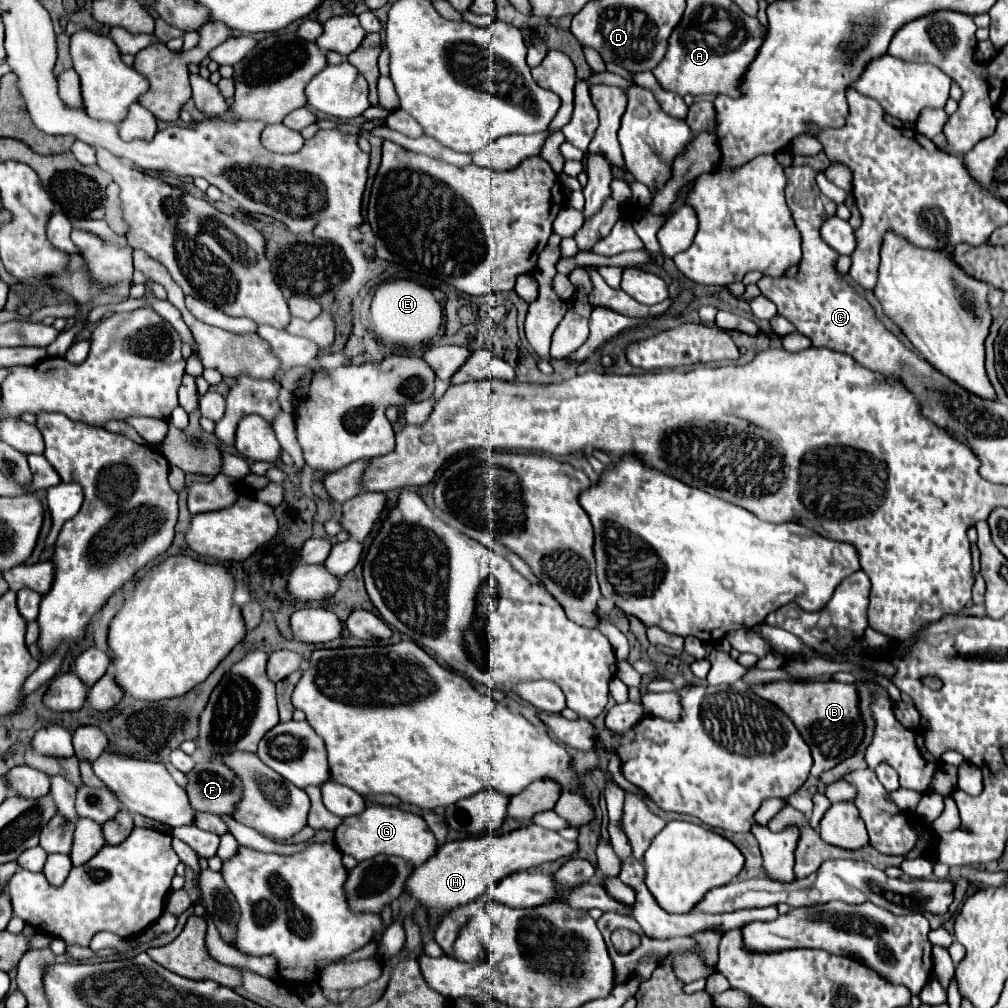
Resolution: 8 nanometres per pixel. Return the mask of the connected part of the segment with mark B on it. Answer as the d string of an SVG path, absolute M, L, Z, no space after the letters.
M772 682L764 686L752 686L752 692L760 694L764 700L782 708L792 722L796 724L798 732L804 736L806 744L812 750L814 766L812 776L820 778L822 772L832 770L846 758L854 756L856 748L864 740L864 720L860 714L860 696L856 684L840 684L840 682Z

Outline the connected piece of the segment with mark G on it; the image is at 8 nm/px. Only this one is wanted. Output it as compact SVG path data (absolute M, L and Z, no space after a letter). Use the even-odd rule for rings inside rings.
M380 804L368 806L360 816L344 818L342 824L334 830L334 842L342 850L342 854L354 856L358 862L370 860L378 854L386 854L404 858L410 868L422 866L438 850L434 834L428 830L426 822L418 814L404 812L396 806L380 806Z

